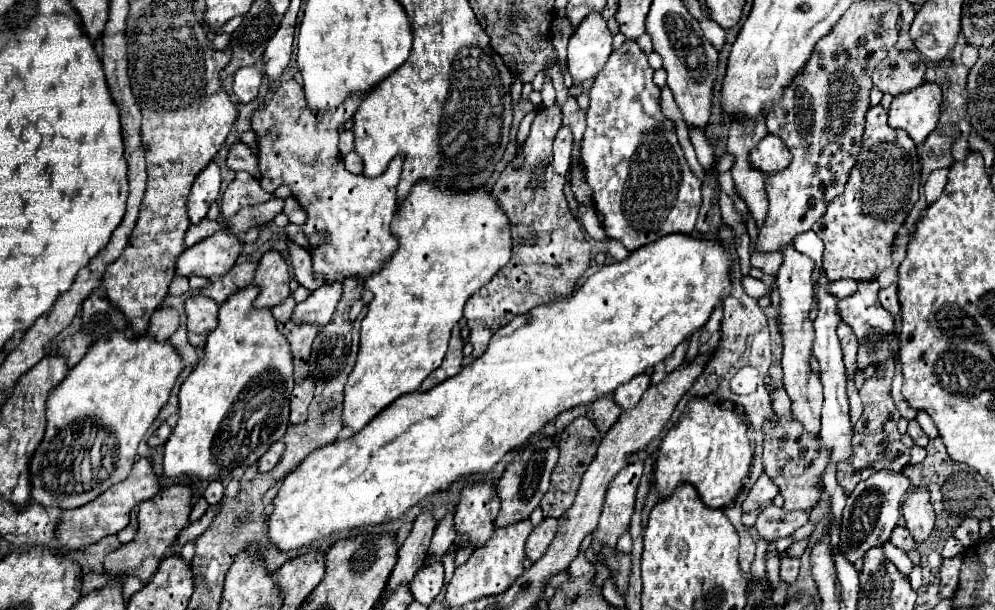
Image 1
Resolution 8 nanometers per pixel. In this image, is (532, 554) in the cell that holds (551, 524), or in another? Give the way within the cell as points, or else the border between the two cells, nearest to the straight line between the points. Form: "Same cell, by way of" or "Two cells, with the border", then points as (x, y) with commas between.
Same cell, by way of (546, 539)

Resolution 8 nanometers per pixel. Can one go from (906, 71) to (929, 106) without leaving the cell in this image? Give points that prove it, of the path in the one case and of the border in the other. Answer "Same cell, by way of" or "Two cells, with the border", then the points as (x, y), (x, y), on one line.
Two cells, with the border (895, 97), (904, 94), (905, 92), (909, 92), (909, 90), (913, 90), (913, 88), (917, 88), (917, 86), (923, 84), (924, 81)

